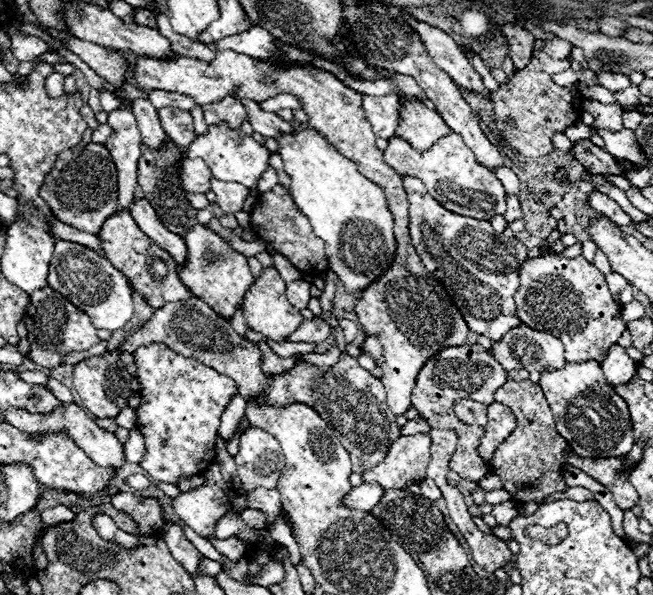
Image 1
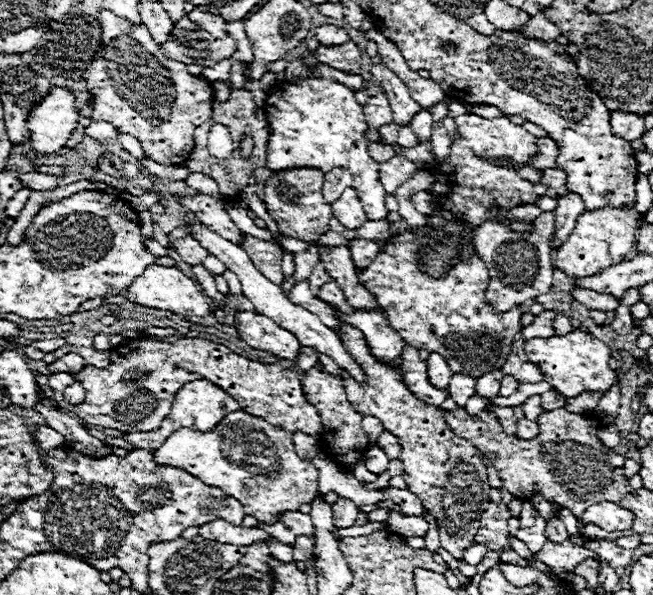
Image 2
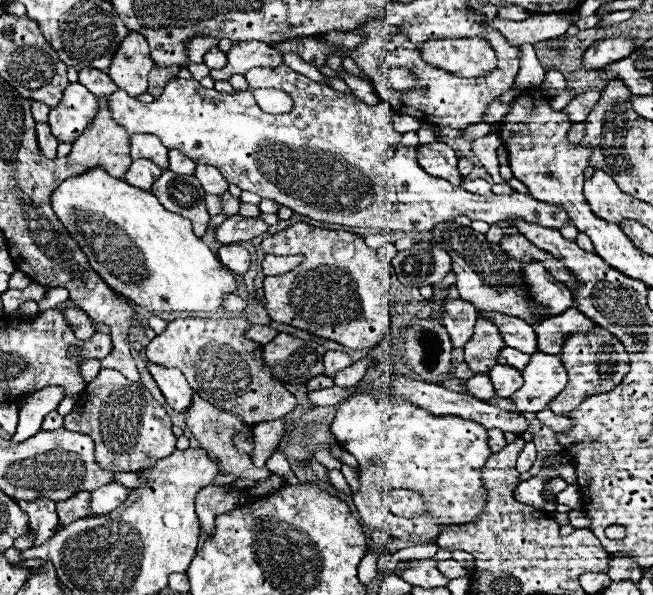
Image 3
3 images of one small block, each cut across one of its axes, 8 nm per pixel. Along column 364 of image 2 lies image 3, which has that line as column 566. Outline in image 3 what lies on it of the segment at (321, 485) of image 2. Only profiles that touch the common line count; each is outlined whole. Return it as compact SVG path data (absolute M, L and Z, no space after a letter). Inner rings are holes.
M570 484L566 490L562 490L560 494L556 494L556 502L558 504L566 504L570 508L580 508L582 506L582 496L580 496L580 488L576 484Z

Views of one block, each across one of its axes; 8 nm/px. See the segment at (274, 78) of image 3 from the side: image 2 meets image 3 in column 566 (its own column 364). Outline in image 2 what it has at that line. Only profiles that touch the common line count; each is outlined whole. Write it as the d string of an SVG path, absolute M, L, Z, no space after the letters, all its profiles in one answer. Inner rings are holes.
M346 188L342 196L332 204L332 216L338 218L340 224L348 230L360 228L368 220L354 188Z

